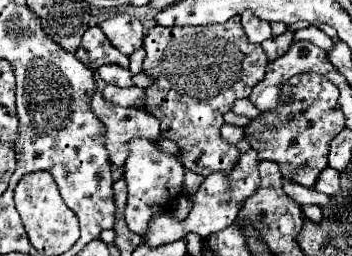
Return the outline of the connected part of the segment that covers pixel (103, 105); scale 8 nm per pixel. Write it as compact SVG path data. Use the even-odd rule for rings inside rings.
M99 91L91 97L91 109L97 119L105 125L105 149L109 153L109 163L121 167L129 155L127 141L135 135L143 135L147 139L159 139L159 123L153 115L143 109L121 109L107 103Z

